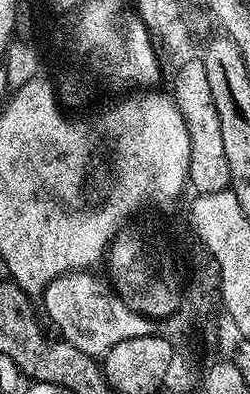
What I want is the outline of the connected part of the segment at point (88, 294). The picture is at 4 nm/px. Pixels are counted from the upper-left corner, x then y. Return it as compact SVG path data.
M68 271L45 284L43 305L61 334L58 336L94 357L104 357L119 341L131 341L131 337L147 337L151 333L150 316L134 309L126 296L118 295L106 280L105 283L89 271Z

